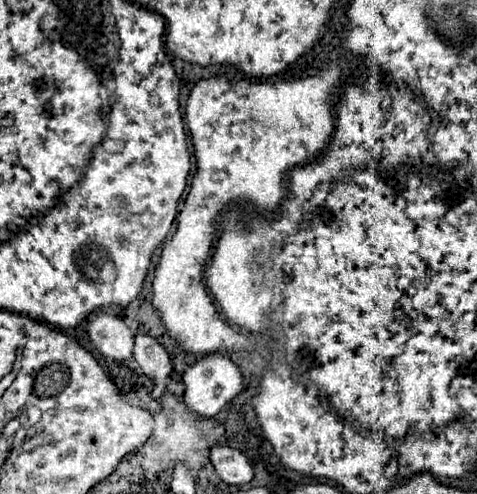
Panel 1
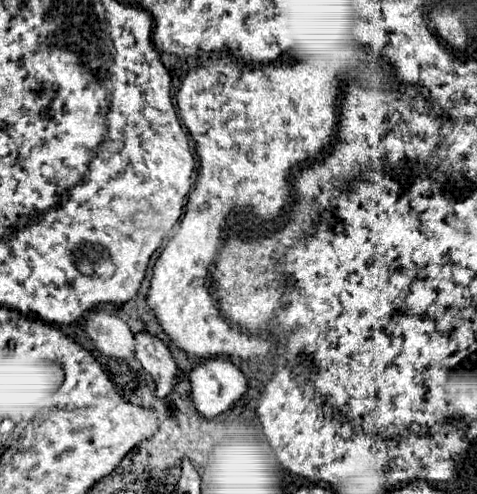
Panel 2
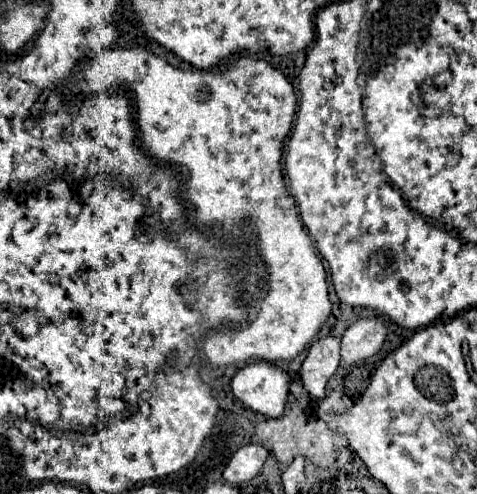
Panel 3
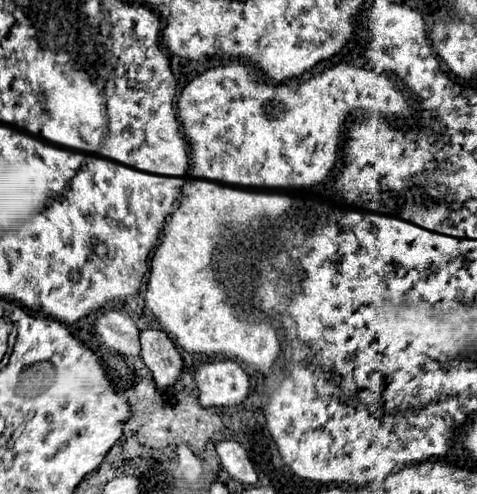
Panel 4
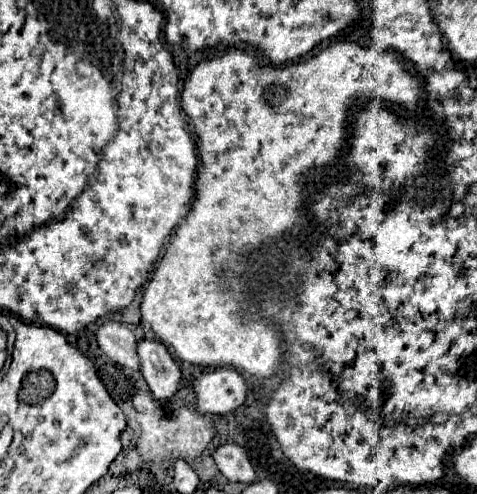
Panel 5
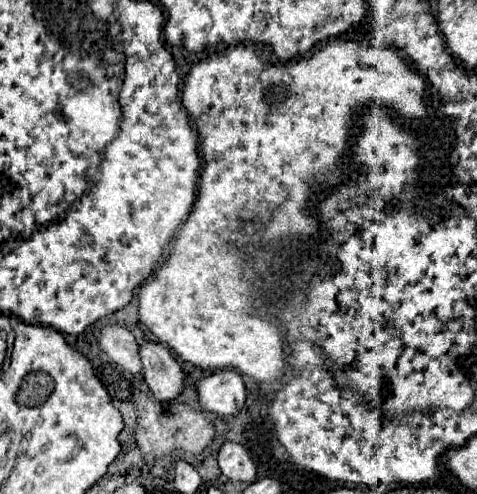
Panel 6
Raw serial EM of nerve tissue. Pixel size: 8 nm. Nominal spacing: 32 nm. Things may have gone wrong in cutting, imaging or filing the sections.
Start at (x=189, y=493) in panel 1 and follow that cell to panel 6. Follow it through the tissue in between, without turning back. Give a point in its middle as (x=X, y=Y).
(x=187, y=481)

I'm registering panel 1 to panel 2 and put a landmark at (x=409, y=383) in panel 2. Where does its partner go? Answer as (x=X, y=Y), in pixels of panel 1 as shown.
(x=414, y=380)

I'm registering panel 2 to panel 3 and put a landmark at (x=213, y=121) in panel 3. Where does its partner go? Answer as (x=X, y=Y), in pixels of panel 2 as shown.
(x=262, y=118)

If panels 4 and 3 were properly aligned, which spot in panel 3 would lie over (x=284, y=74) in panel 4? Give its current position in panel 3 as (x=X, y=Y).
(x=194, y=59)

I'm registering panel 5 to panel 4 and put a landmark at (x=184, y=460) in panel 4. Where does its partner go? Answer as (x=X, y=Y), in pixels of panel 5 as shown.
(x=179, y=474)

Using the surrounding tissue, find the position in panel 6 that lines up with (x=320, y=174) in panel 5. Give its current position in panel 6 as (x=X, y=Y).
(x=320, y=174)

